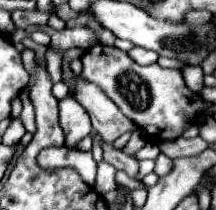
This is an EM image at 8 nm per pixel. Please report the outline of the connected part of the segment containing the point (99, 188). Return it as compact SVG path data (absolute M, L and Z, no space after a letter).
M99 161L97 163L97 179L95 179L95 191L97 193L107 193L107 191L113 191L117 187L115 183L115 167L109 165L107 161Z

